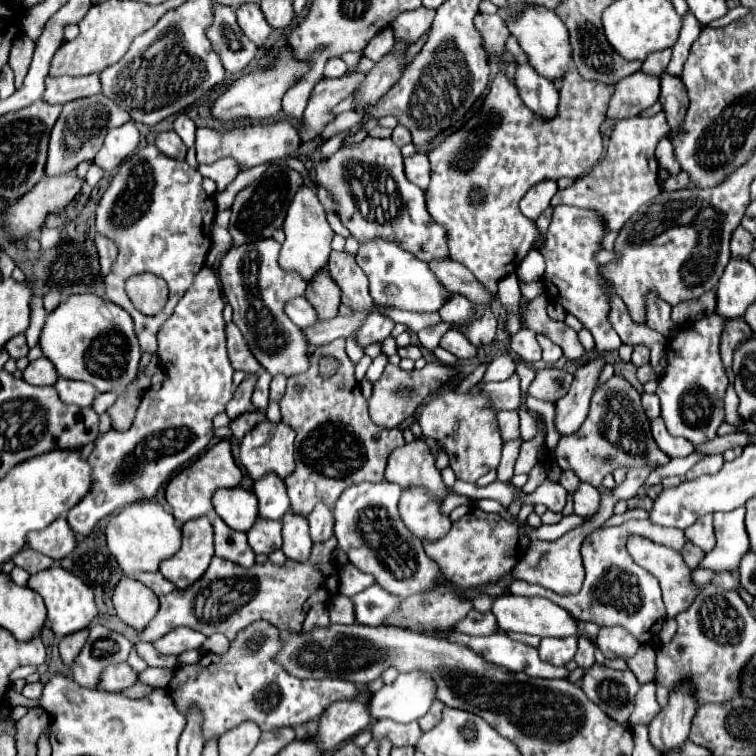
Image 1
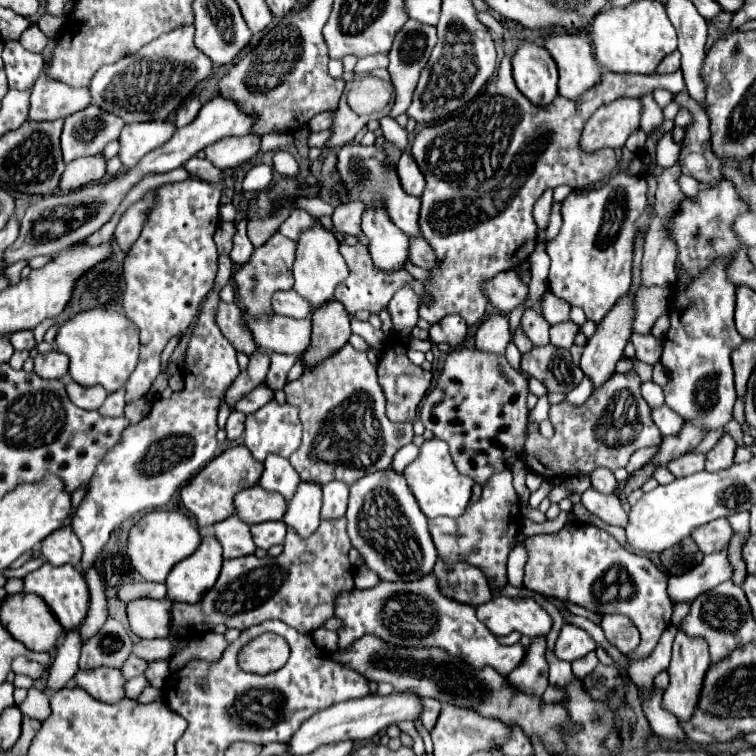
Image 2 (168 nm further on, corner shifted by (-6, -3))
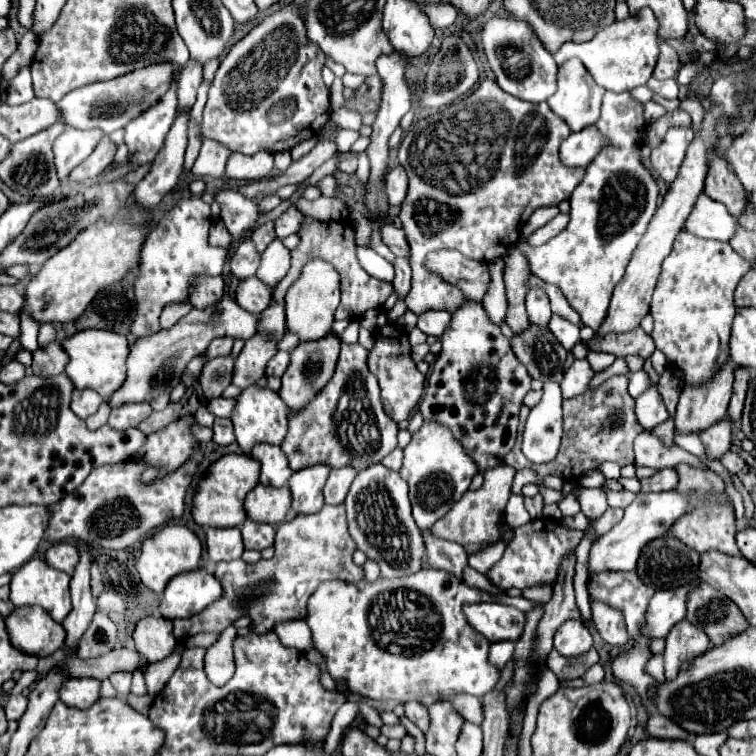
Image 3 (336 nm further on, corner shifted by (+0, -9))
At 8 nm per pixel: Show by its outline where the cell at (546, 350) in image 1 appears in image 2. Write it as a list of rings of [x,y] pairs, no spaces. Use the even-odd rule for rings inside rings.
[[[566,320],[562,324],[552,326],[550,342],[556,344],[556,346],[560,346],[560,348],[570,348],[574,344],[574,338],[576,338],[578,332],[580,332],[580,326],[574,324],[572,320]]]

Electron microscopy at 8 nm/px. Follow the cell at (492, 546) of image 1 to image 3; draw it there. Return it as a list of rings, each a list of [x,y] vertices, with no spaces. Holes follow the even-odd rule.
[[[500,464],[492,470],[486,470],[482,488],[476,492],[466,492],[454,504],[454,508],[430,528],[430,534],[436,538],[458,542],[466,550],[466,554],[474,554],[476,550],[484,550],[484,546],[498,542],[502,538],[500,528],[504,524],[504,508],[510,498],[510,484],[512,484],[514,474],[516,474],[516,470],[512,470],[506,464]]]

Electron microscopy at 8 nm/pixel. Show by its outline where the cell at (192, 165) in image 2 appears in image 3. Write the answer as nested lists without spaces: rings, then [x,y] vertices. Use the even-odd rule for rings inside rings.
[[[234,188],[216,190],[214,200],[220,204],[220,210],[222,210],[220,218],[224,220],[226,228],[230,230],[234,240],[244,236],[254,226],[256,216],[258,216],[258,206],[254,200],[244,198]]]

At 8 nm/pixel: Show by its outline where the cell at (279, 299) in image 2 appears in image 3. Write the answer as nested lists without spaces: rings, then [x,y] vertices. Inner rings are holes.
[[[250,276],[240,282],[240,286],[236,290],[236,302],[244,310],[260,316],[272,302],[272,290],[268,286],[264,286],[262,282],[258,282],[256,276]]]

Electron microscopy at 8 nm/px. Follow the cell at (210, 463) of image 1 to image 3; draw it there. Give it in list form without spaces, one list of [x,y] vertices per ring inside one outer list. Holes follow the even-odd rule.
[[[226,454],[220,460],[216,460],[194,490],[192,506],[190,506],[194,522],[200,524],[202,528],[240,526],[246,520],[246,514],[242,510],[244,496],[258,484],[258,474],[260,474],[260,466],[250,456]]]

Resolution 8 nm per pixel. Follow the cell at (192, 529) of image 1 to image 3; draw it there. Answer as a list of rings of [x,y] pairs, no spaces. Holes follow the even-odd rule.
[[[206,568],[178,574],[170,580],[160,600],[160,614],[168,620],[188,618],[202,612],[222,594],[222,586]]]

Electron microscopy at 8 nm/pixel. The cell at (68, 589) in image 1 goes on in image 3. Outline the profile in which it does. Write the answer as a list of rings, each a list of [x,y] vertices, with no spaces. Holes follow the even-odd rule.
[[[42,558],[26,562],[10,582],[10,602],[14,606],[42,606],[56,622],[70,614],[70,576],[50,568]]]

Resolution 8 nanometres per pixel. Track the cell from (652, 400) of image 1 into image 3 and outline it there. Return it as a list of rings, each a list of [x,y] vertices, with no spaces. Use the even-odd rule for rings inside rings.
[[[644,370],[630,374],[630,388],[628,390],[634,398],[638,398],[642,392],[646,392],[646,386],[650,386],[650,378]]]

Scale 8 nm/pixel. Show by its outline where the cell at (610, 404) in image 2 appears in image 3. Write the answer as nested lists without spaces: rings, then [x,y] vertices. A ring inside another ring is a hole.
[[[612,376],[600,388],[574,396],[570,400],[564,400],[562,410],[564,410],[564,414],[562,414],[564,416],[564,436],[562,436],[562,446],[558,450],[558,456],[546,464],[534,464],[522,454],[524,422],[529,414],[529,408],[522,405],[522,412],[519,413],[517,433],[519,435],[514,450],[506,456],[506,464],[512,466],[514,470],[530,468],[538,474],[540,480],[554,474],[566,482],[576,482],[580,478],[580,474],[596,468],[598,464],[602,464],[606,460],[616,462],[618,466],[626,466],[626,464],[634,462],[632,442],[644,428],[638,426],[638,420],[634,418],[634,398],[628,394],[628,376]]]

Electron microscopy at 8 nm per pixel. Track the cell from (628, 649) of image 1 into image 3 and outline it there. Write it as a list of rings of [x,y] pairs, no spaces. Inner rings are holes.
[[[592,602],[592,618],[598,634],[602,636],[604,642],[610,646],[624,648],[628,644],[628,632],[622,614],[616,608],[604,606],[602,602]]]

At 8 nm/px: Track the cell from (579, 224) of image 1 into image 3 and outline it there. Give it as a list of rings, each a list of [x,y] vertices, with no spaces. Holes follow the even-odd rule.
[[[610,92],[604,94],[602,114],[600,114],[596,126],[610,140],[610,146],[604,148],[594,158],[594,162],[586,168],[584,180],[572,192],[568,226],[540,248],[534,248],[526,242],[518,244],[518,250],[526,256],[526,260],[530,264],[530,272],[536,274],[538,278],[542,278],[544,282],[556,284],[564,292],[570,306],[580,314],[582,324],[590,326],[592,330],[600,328],[600,324],[606,316],[606,310],[608,310],[612,290],[624,276],[624,270],[632,258],[632,252],[636,250],[638,242],[642,240],[642,236],[646,232],[646,226],[650,224],[650,220],[656,212],[656,198],[658,198],[660,190],[658,190],[658,184],[654,182],[652,174],[640,164],[640,154],[638,154],[642,136],[646,130],[642,110],[644,110],[642,104],[632,100],[630,94],[610,94]]]

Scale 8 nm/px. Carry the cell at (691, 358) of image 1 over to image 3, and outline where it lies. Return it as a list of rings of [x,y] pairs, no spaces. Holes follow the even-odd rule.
[[[680,232],[674,240],[674,248],[670,256],[662,264],[662,272],[654,290],[650,314],[654,318],[654,344],[666,356],[668,364],[682,370],[686,386],[702,386],[714,378],[714,374],[730,360],[728,358],[728,342],[730,342],[730,326],[736,312],[734,306],[734,290],[742,276],[752,268],[728,242],[704,240],[688,232]]]

